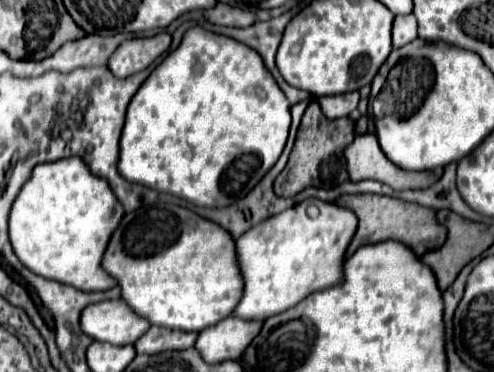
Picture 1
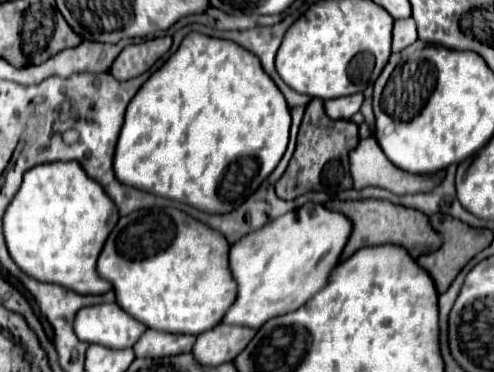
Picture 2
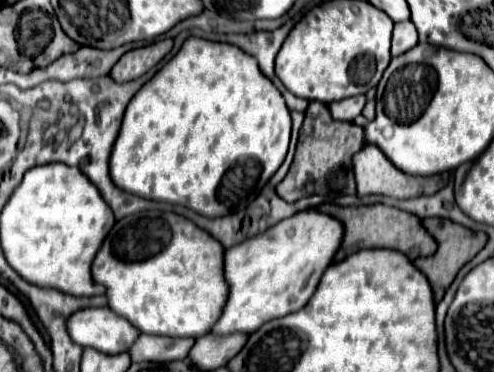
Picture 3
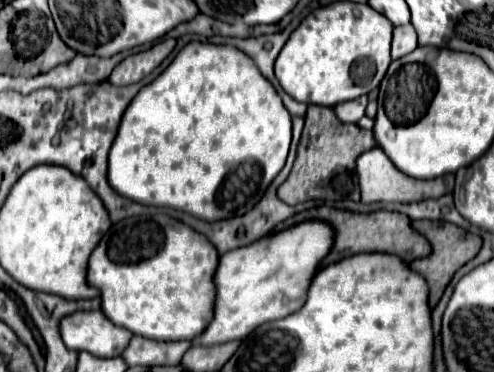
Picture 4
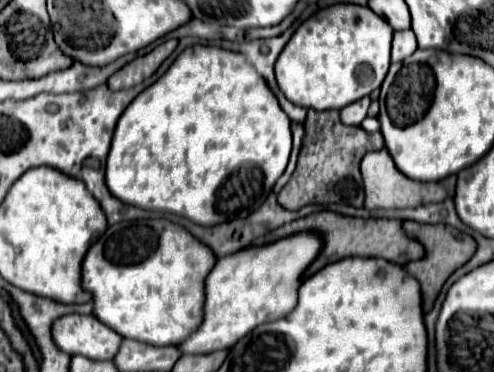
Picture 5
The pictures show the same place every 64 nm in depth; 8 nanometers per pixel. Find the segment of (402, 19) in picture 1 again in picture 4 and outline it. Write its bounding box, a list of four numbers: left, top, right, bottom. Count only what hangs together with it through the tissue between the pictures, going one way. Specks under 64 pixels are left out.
[392,24,416,60]

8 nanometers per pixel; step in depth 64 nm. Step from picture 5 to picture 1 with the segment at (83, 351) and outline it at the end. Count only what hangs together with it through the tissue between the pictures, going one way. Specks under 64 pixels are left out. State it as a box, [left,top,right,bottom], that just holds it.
[80,300,150,346]

